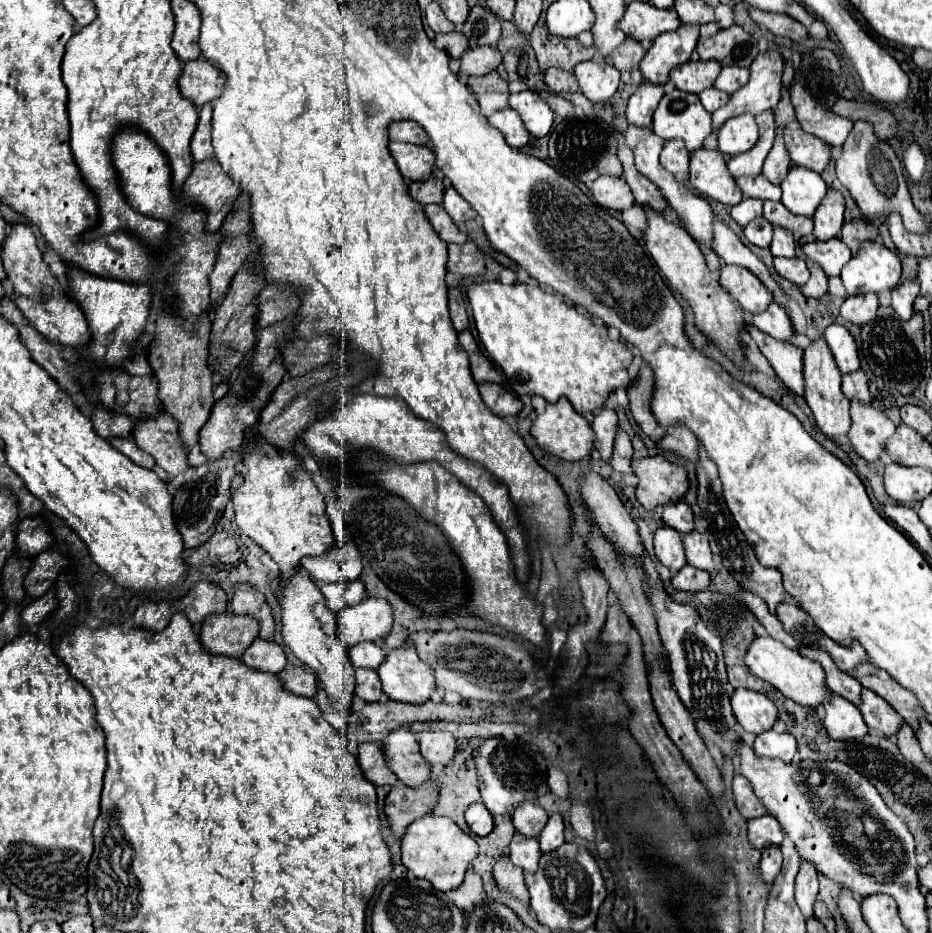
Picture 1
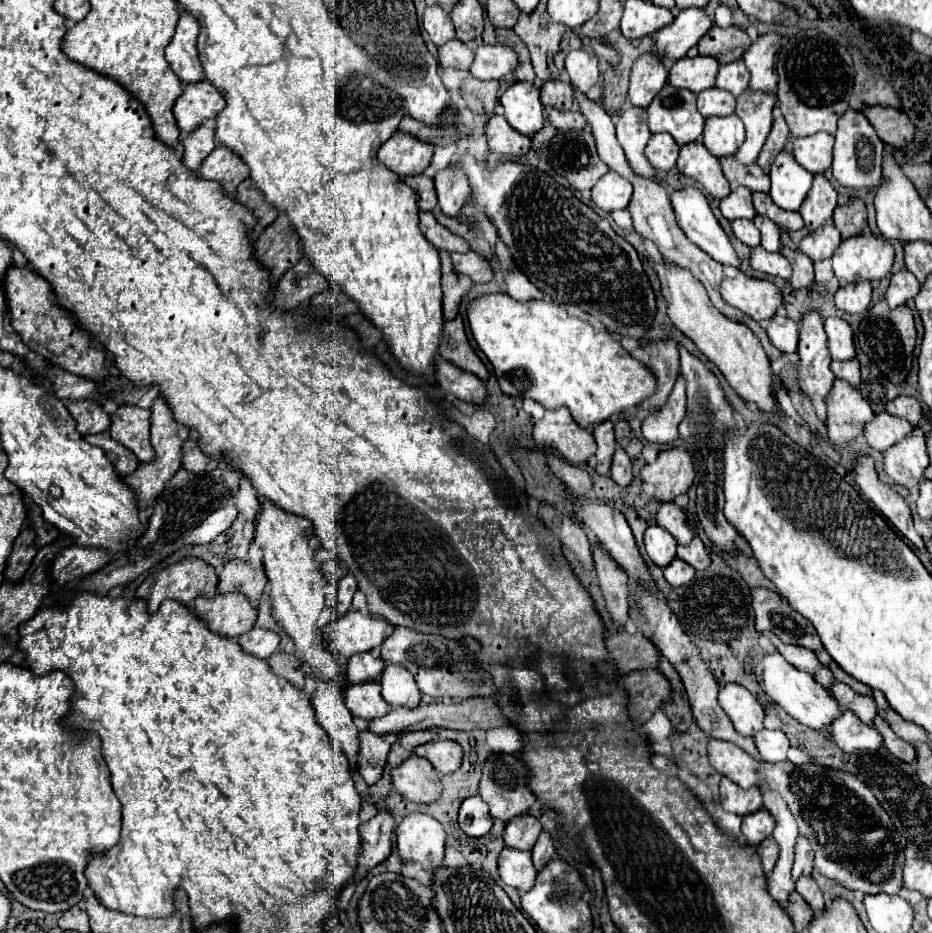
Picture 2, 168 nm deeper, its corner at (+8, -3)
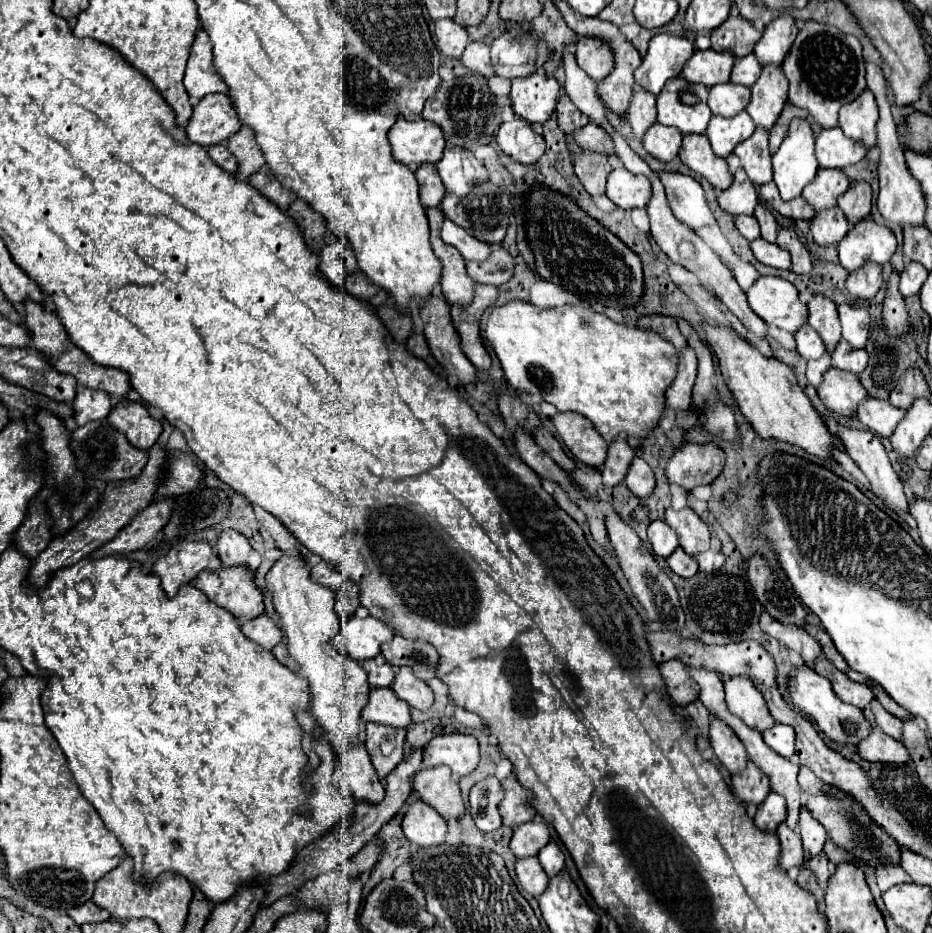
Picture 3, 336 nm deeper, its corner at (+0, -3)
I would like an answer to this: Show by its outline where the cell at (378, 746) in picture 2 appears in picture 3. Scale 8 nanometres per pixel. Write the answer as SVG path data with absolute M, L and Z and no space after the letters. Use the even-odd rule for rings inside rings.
M366 726L366 750L372 758L372 764L382 778L386 778L404 758L404 740L406 730L402 728L384 728L384 726Z

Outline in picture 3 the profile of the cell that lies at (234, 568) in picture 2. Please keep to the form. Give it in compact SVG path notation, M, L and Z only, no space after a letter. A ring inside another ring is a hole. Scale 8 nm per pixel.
M226 530L218 538L218 556L220 556L224 568L246 566L246 560L250 556L250 552L252 552L250 542L234 530Z

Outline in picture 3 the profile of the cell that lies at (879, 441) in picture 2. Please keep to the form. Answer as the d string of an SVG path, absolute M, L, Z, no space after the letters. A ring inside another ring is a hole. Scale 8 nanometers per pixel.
M868 398L858 408L858 420L876 436L890 438L896 430L896 424L906 416L906 410L894 408L888 400Z

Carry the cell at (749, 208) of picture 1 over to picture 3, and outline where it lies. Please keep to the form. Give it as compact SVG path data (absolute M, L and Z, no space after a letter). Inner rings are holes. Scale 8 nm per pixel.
M738 168L738 172L734 174L732 186L718 194L718 204L724 212L728 212L732 216L754 214L754 208L758 204L756 186L748 180L748 176L742 168Z

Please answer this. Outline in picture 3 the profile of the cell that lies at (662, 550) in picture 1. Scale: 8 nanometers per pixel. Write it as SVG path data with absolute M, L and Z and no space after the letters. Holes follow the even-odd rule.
M656 520L648 526L648 540L652 544L652 550L656 556L660 558L668 558L680 544L678 544L678 536L672 532L672 528L662 522Z

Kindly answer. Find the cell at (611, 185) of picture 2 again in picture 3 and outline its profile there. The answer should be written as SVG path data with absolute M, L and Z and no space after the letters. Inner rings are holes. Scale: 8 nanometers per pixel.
M616 168L608 176L606 196L624 210L642 208L648 204L652 194L650 182L646 176L636 176L626 168Z

